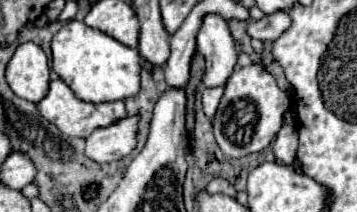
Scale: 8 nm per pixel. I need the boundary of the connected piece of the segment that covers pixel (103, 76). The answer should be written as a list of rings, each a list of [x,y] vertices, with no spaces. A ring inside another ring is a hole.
[[[68,21],[52,39],[52,69],[74,91],[74,95],[88,103],[104,103],[134,97],[140,91],[140,63],[136,49],[130,49],[106,33],[84,25],[82,21]]]

